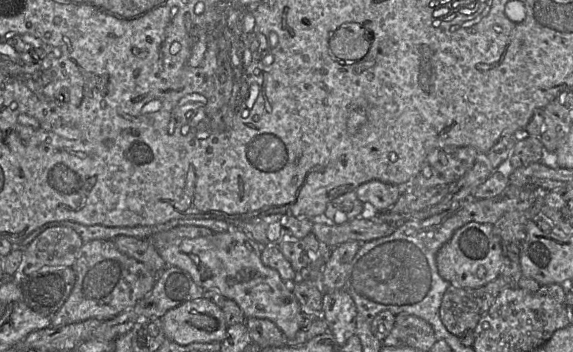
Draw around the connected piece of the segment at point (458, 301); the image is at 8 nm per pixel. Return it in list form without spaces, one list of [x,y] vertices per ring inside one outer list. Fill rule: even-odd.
[[[501,275],[488,284],[474,289],[450,284],[439,308],[441,321],[446,329],[456,336],[467,330],[474,330],[481,317],[508,286]]]

